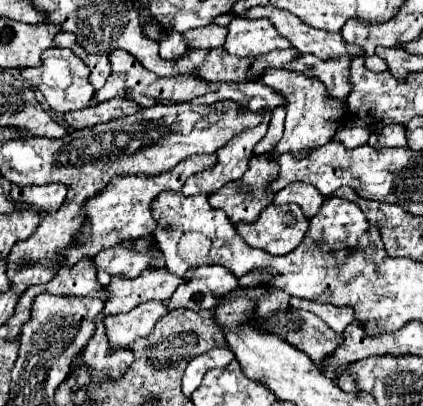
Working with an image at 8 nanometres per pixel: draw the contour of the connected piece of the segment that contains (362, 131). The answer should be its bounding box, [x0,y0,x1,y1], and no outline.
[332,122,370,148]

